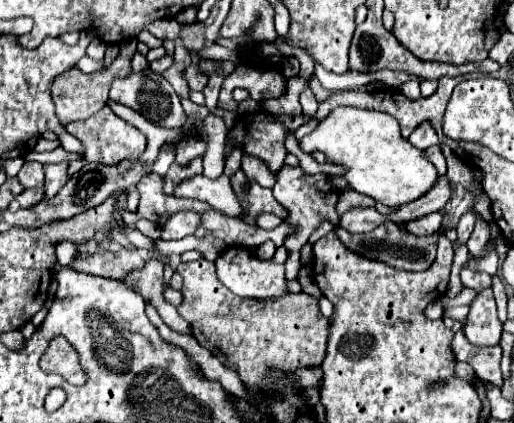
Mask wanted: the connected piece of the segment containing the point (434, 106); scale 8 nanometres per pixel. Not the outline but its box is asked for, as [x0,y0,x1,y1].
[316,77,461,139]

